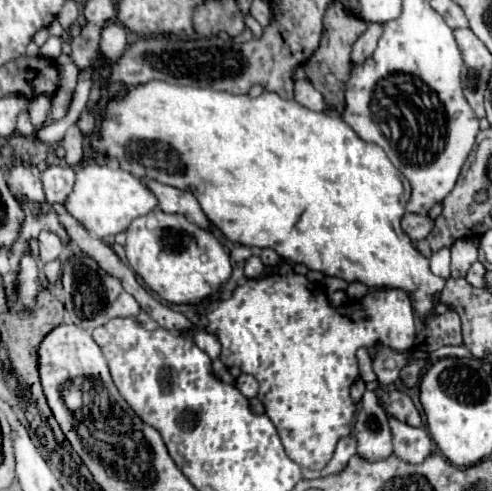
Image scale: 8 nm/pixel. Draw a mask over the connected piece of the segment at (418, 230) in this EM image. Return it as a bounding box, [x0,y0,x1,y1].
[402,213,434,241]

